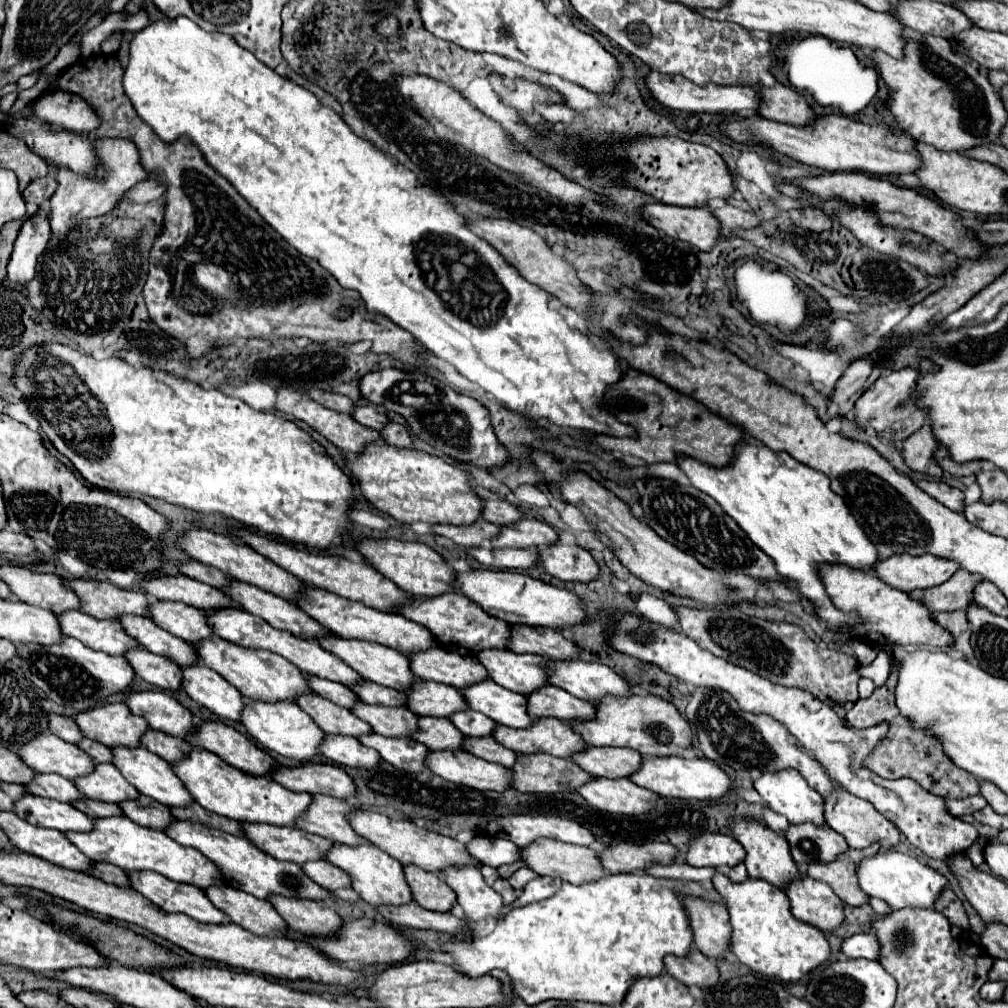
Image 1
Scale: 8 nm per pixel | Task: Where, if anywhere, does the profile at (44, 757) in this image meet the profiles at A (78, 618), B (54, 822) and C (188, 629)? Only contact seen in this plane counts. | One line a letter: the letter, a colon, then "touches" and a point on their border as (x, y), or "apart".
A: apart
B: apart
C: apart

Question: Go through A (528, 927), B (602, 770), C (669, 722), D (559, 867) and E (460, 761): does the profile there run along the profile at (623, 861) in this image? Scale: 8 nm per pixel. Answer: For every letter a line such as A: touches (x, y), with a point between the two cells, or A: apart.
A: touches (626, 872)
B: apart
C: apart
D: touches (601, 860)
E: apart

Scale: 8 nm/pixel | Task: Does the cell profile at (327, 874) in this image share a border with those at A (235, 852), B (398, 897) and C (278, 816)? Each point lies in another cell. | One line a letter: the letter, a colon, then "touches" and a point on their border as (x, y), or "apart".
A: touches (315, 881)
B: touches (341, 869)
C: apart

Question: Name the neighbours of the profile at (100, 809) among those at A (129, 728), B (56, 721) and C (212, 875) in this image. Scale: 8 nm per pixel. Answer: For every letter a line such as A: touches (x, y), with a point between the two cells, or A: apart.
A: apart
B: apart
C: touches (108, 816)

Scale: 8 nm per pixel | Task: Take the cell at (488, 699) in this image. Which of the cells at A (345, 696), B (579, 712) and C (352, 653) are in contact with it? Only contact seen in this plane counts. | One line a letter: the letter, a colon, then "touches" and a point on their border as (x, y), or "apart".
A: apart
B: touches (527, 709)
C: apart

